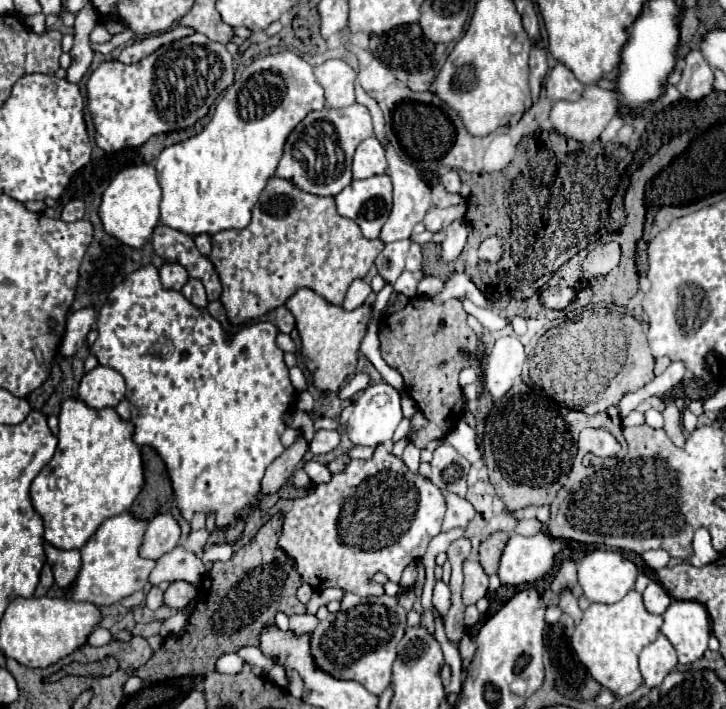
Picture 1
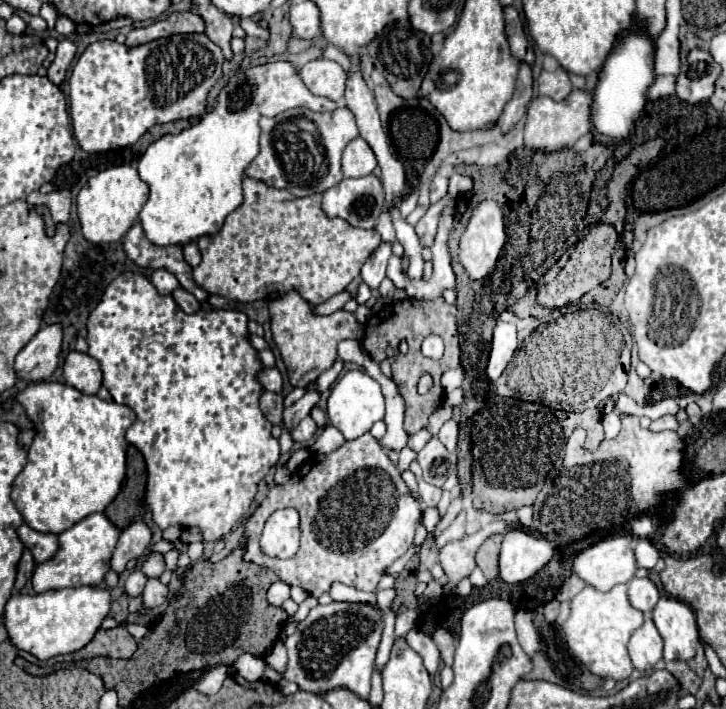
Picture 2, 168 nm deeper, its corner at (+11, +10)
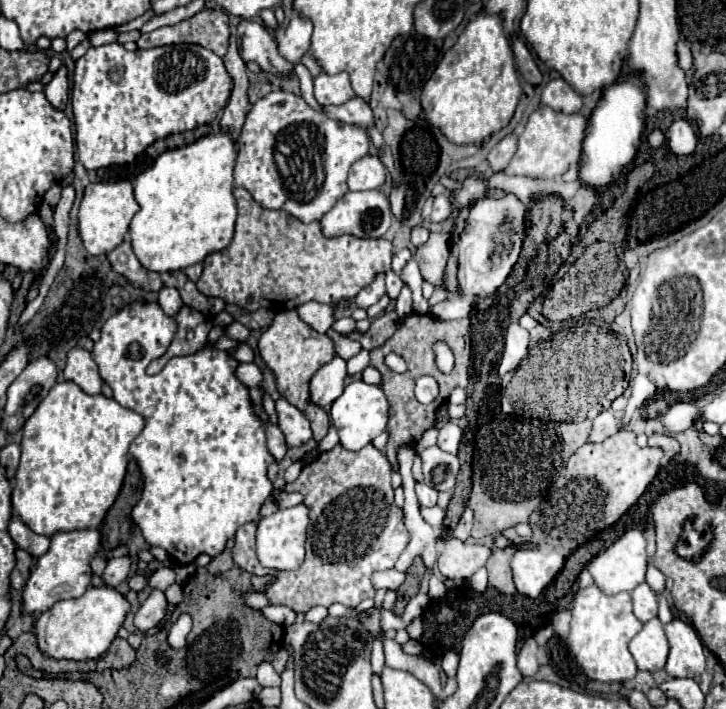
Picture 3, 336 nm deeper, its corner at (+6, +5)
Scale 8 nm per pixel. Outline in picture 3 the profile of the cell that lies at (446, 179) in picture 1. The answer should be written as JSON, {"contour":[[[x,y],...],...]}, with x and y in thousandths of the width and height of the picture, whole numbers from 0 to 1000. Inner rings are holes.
{"contour":[[[603,274],[598,279],[598,291],[595,291],[592,310],[595,313],[612,313],[617,307],[617,302],[620,302],[620,285],[617,285],[617,279],[612,274]]]}

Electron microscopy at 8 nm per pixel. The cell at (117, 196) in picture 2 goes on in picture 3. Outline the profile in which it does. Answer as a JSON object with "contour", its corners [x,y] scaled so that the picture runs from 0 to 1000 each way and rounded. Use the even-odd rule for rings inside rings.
{"contour":[[[163,254],[163,257],[129,257],[121,260],[116,268],[116,279],[110,285],[110,299],[107,299],[107,313],[110,313],[110,336],[116,341],[116,350],[127,358],[149,358],[171,341],[179,310],[182,305],[193,296],[187,279],[185,279],[185,265],[179,254]]]}

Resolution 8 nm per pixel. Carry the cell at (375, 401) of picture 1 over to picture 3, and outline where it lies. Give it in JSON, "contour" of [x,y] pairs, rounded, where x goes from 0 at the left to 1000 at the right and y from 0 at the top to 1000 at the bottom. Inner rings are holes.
{"contour":[[[485,536],[482,542],[477,542],[471,559],[457,570],[457,578],[455,578],[457,601],[463,604],[463,609],[468,615],[468,626],[477,635],[499,635],[526,606],[532,606],[534,575],[537,575],[534,564],[532,564],[529,550],[523,544],[512,544],[499,536]]]}

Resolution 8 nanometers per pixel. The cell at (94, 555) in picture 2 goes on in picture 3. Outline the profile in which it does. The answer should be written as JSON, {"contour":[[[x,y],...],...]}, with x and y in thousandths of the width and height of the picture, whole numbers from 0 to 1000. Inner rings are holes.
{"contour":[[[132,745],[121,748],[99,748],[99,750],[80,750],[72,756],[69,776],[50,790],[47,807],[33,827],[30,846],[36,863],[63,863],[74,849],[91,843],[110,843],[127,824],[127,801],[124,787],[129,787],[140,776],[140,753]]]}

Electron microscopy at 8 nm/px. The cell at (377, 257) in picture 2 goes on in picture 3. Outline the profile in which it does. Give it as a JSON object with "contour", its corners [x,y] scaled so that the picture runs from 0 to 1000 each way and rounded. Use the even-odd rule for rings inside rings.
{"contour":[[[521,386],[501,409],[496,409],[496,415],[490,417],[490,426],[496,434],[507,434],[512,429],[521,426],[521,420],[529,415],[529,386]]]}

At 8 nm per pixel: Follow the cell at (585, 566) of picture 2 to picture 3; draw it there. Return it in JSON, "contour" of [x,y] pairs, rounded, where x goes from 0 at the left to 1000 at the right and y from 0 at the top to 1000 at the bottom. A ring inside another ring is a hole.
{"contour":[[[879,745],[865,748],[843,770],[837,770],[832,779],[826,779],[821,787],[815,787],[807,801],[815,810],[818,824],[832,838],[851,838],[851,835],[860,835],[860,832],[862,835],[873,832],[879,824],[887,821],[887,810],[890,810],[890,762],[887,762],[887,750],[879,748]]]}

